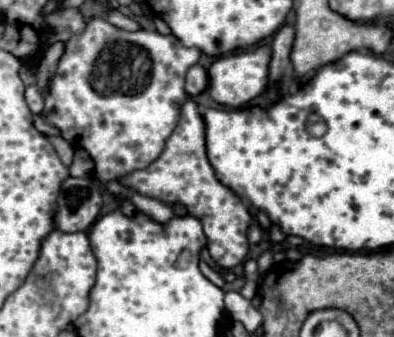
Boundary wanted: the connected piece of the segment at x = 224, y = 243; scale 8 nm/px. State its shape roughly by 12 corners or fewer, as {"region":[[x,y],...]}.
{"region":[[194,101],[162,155],[120,183],[202,219],[232,269],[248,253],[246,203],[216,177]]}

